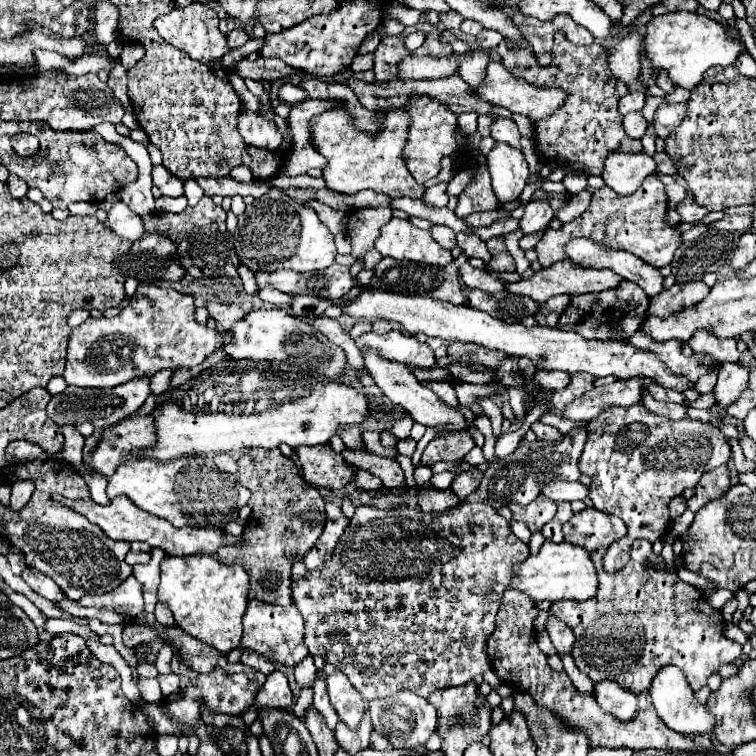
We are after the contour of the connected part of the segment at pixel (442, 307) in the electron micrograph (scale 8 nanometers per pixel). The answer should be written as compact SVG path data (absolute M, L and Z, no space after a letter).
M364 290L356 300L350 300L342 304L342 310L354 318L364 320L394 320L402 324L410 334L424 332L426 336L438 336L446 342L476 342L480 346L502 350L508 356L526 356L534 362L538 368L538 362L542 362L542 370L562 370L568 374L574 372L588 372L592 376L616 376L620 380L632 378L632 376L646 376L652 380L658 380L664 388L672 390L686 390L690 382L684 376L672 374L666 364L662 364L652 352L644 352L640 348L634 348L620 340L586 340L576 332L566 332L560 328L526 328L524 324L506 324L496 318L492 318L486 312L474 310L470 306L456 306L450 302L440 302L430 296L404 296L404 294L390 294L384 290Z

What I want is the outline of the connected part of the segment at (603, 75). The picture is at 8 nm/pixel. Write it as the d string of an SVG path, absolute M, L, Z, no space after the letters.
M556 34L550 66L542 66L530 48L507 48L505 40L495 48L495 52L502 56L502 64L516 78L526 78L526 82L534 82L534 86L562 86L562 90L568 92L566 102L554 114L550 114L550 118L532 122L534 146L544 164L580 164L584 174L592 176L602 174L608 150L642 150L640 140L628 138L622 128L616 78L608 66L608 50L602 44L594 42L590 46L576 46L568 42L564 34Z

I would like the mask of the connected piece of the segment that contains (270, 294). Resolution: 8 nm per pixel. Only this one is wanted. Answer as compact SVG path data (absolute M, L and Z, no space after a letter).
M272 286L260 288L260 290L258 290L258 296L260 296L260 300L270 302L270 304L276 304L276 306L288 308L288 304L290 304L290 296L284 294L284 292L280 292L280 290L276 290L276 288L272 288Z

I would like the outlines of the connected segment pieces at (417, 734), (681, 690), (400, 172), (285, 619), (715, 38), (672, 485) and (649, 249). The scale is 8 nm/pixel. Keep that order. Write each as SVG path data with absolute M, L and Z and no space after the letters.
M398 692L396 696L390 698L372 700L368 710L372 712L374 730L384 738L388 738L394 748L414 748L426 744L430 734L436 730L436 722L438 722L436 708L428 700L418 698L414 692Z
M664 666L664 670L658 670L658 674L654 676L654 682L650 684L650 698L652 698L652 706L656 708L658 716L668 728L682 734L690 734L690 732L712 734L714 716L706 710L704 704L696 700L694 690L686 682L686 676L682 674L682 670L678 670L678 666Z
M346 108L326 110L316 118L312 118L310 122L312 142L316 150L328 160L328 166L324 168L326 186L342 194L356 194L358 190L364 188L388 194L390 198L402 198L402 196L414 198L414 192L422 194L422 186L416 184L412 174L408 174L406 162L402 158L410 124L412 120L404 108L390 110L382 118L380 128L376 132L366 132L354 126L352 114Z
M248 602L244 614L244 634L242 634L242 648L254 650L270 660L276 660L286 666L298 664L306 654L308 648L304 644L304 620L294 604L290 606L270 606L264 602Z
M672 12L666 16L656 16L648 22L646 54L652 60L654 72L666 70L674 84L692 90L710 66L734 64L740 54L744 54L744 42L740 38L728 36L726 24L716 22L704 14Z
M636 404L628 408L608 408L588 424L588 440L578 460L578 468L582 474L592 476L590 500L594 502L596 510L622 518L628 526L630 540L644 538L648 542L656 542L668 532L670 526L668 514L670 498L682 494L682 490L686 488L694 488L702 478L702 474L722 464L728 464L730 458L732 458L730 444L716 426L690 418L670 420L666 416L648 412L642 404Z
M650 174L644 184L630 196L614 194L610 188L600 188L592 192L592 202L586 208L586 212L572 222L562 224L562 228L554 230L550 228L546 236L540 238L540 242L534 246L538 254L538 262L542 268L548 268L548 244L550 246L562 246L562 258L564 258L564 244L570 238L576 236L588 236L600 242L602 246L616 248L616 250L628 250L648 262L654 268L664 268L672 262L676 248L680 246L680 234L664 224L666 216L666 192L664 184L658 180L656 174Z

